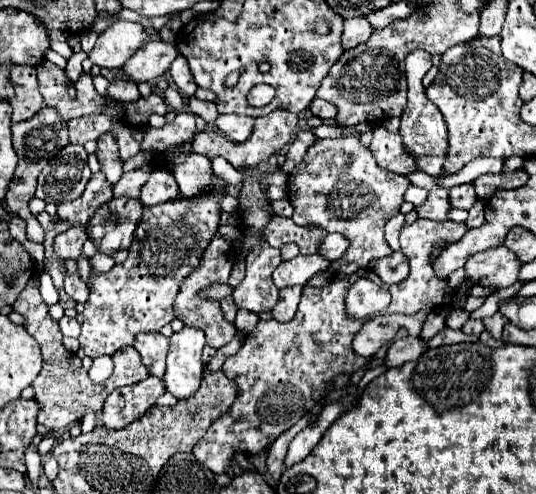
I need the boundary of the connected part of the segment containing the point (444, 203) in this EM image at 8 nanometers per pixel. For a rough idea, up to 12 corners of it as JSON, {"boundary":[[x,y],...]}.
{"boundary":[[436,187],[424,205],[414,207],[418,217],[446,221],[448,191]]}

